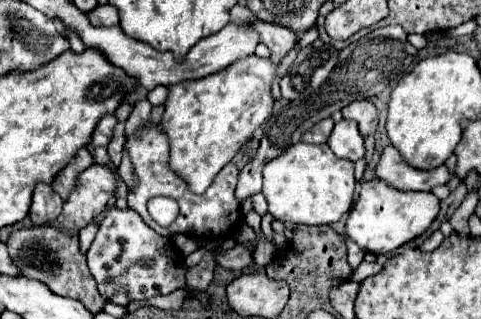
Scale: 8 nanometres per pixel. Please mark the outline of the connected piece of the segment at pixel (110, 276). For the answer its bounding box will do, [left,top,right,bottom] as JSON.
[86,209,188,301]

